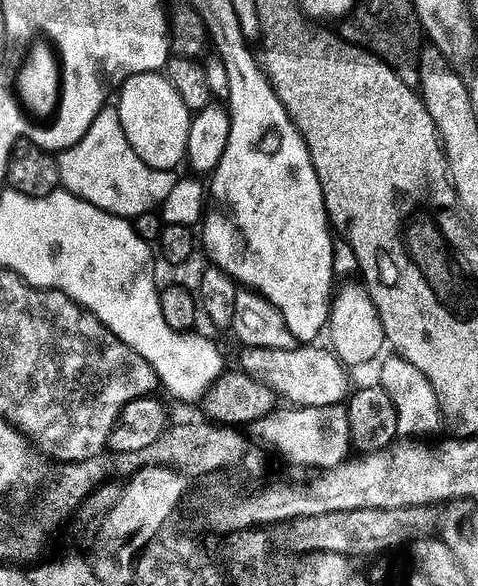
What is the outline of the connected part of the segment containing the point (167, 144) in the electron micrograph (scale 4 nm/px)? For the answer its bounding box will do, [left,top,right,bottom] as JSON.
[110,75,194,173]

